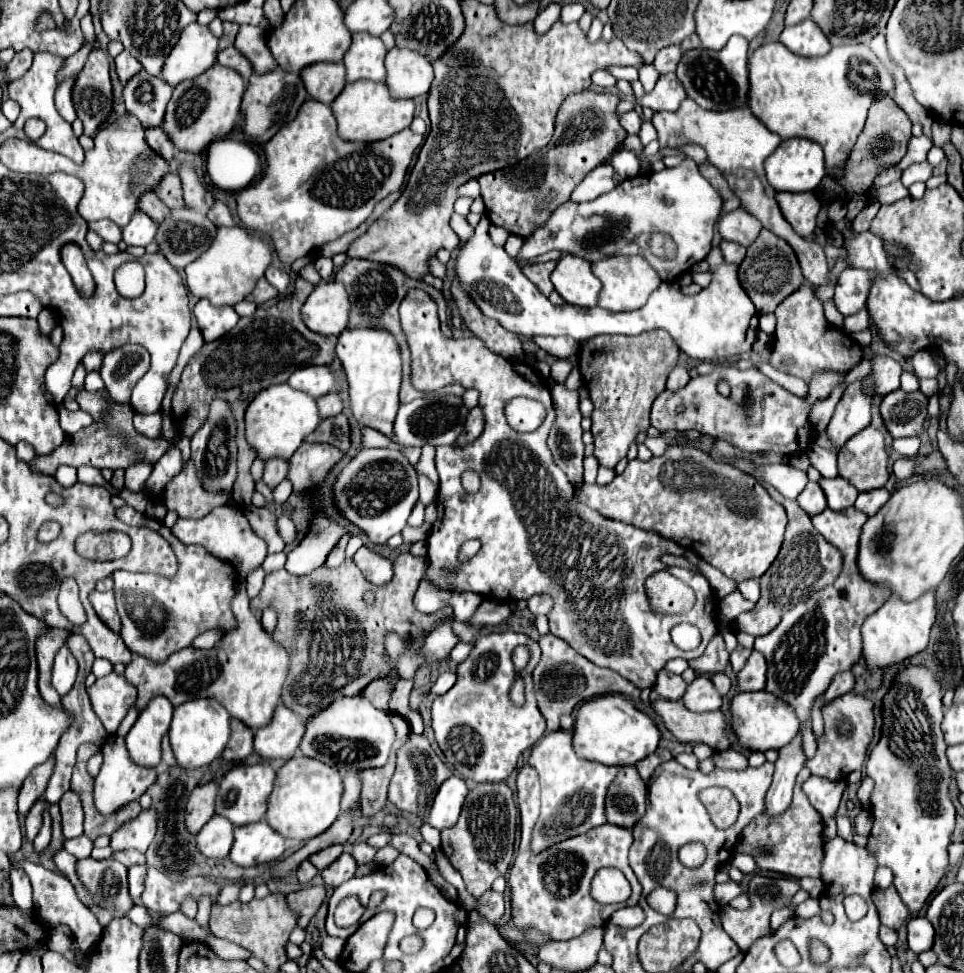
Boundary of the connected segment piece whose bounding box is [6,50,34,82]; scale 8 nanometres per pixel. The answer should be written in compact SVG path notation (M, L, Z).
M22 50L22 52L16 52L14 60L6 66L6 74L8 74L8 80L14 82L18 80L28 68L30 68L30 62L32 62L32 50Z

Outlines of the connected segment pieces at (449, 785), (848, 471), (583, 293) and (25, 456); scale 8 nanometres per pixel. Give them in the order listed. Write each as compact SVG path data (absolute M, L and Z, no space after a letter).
M458 776L448 778L440 786L440 790L434 798L434 806L430 810L428 824L438 828L438 830L454 826L458 822L458 816L460 816L466 794L468 794L468 786L462 778L458 778Z
M864 428L838 452L838 474L860 492L882 488L888 482L888 456L884 436L874 428Z
M566 254L558 260L552 272L552 284L564 302L592 308L600 292L600 280L592 274L590 262L572 254Z
M20 442L20 444L16 446L16 456L18 456L20 460L24 460L24 462L32 462L32 460L36 458L36 452L34 452L34 448L32 448L28 442Z

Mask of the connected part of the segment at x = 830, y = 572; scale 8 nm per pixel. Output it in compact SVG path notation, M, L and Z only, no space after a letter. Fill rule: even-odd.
M778 494L778 498L780 498L780 504L786 508L788 526L786 526L784 542L782 542L782 548L776 556L776 560L772 562L768 572L760 578L762 580L762 596L750 612L736 616L734 622L720 622L720 626L718 626L720 634L722 632L734 632L734 634L746 632L752 636L764 636L764 634L772 632L780 624L782 614L786 610L790 610L790 602L792 602L792 606L796 606L798 602L808 600L814 592L832 584L842 572L840 550L824 540L824 536L812 526L810 516L798 506L796 500L782 498L780 494ZM790 588L792 588L792 594L790 594Z

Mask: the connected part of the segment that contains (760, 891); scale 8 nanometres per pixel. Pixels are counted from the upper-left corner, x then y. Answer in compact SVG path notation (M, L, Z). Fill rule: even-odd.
M752 876L748 882L748 900L750 908L748 910L734 910L734 908L720 908L720 922L724 930L732 930L732 940L738 944L740 950L748 950L748 946L760 938L762 934L768 934L768 924L770 924L770 914L778 908L788 906L792 896L798 890L798 882L792 878L766 878L766 876Z

